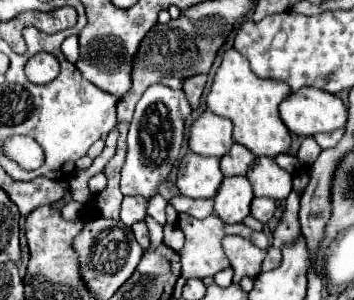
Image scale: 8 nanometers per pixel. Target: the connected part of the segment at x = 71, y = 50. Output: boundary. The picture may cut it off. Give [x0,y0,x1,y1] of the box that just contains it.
[62,35,78,63]

